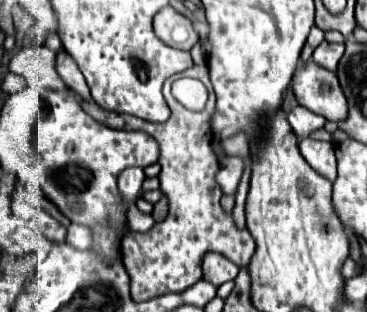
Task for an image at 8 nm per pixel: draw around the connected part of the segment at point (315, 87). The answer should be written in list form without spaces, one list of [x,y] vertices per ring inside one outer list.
[[[310,60],[304,70],[294,74],[292,88],[298,102],[308,110],[338,124],[346,120],[346,96],[342,94],[336,72],[330,72]]]

